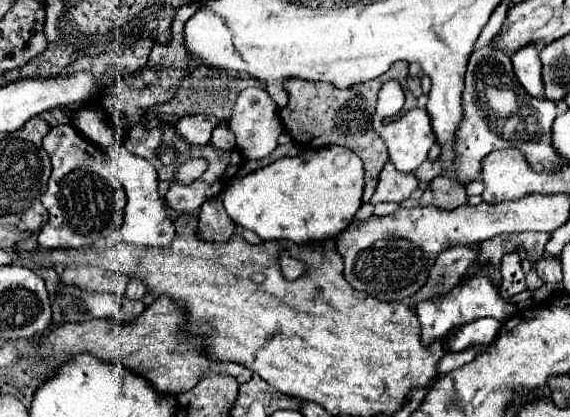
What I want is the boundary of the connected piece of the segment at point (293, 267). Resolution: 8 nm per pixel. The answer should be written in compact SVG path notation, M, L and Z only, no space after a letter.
M283 249L283 251L279 253L279 267L281 267L281 273L283 273L287 279L297 279L297 277L301 277L303 273L307 273L305 263L299 261L299 259L295 259L295 257L291 257L291 255L289 255L289 249Z

